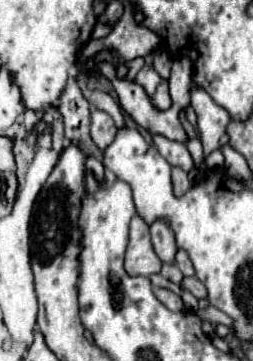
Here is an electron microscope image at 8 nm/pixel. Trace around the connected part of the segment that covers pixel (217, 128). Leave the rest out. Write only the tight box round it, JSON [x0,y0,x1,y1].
[190,88,230,156]

